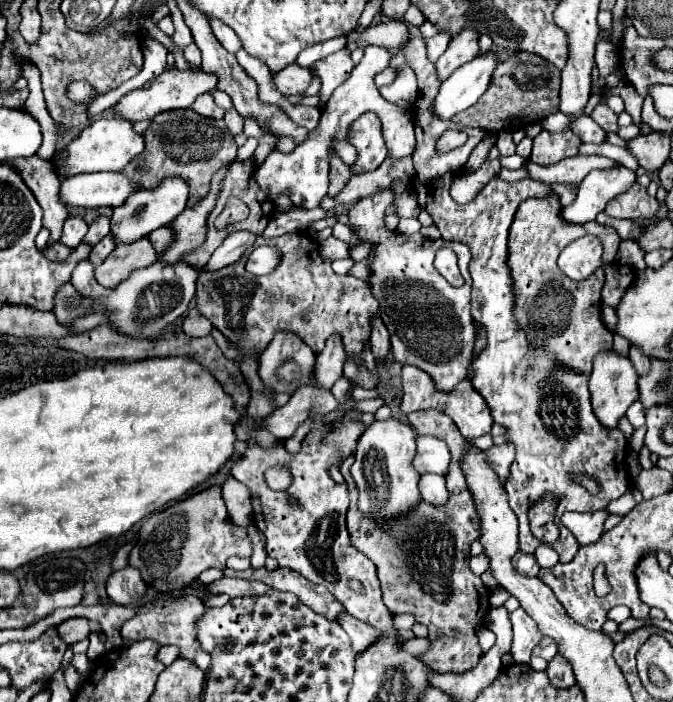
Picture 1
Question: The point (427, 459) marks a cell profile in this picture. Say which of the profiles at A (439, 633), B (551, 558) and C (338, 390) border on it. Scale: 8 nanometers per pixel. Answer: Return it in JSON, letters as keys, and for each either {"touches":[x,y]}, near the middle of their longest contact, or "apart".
{"A":{"touches":[447,446]},"B":"apart","C":"apart"}

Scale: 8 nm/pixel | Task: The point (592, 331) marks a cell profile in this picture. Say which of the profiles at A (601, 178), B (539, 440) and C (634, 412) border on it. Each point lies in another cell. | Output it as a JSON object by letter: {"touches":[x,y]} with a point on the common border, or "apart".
{"A":{"touches":[573,222]},"B":{"touches":[515,294]},"C":"apart"}

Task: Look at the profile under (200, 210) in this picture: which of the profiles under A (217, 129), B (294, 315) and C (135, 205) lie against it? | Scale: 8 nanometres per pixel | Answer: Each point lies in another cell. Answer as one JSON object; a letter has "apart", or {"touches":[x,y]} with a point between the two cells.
{"A":{"touches":[210,187]},"B":{"touches":[208,216]},"C":{"touches":[176,216]}}

